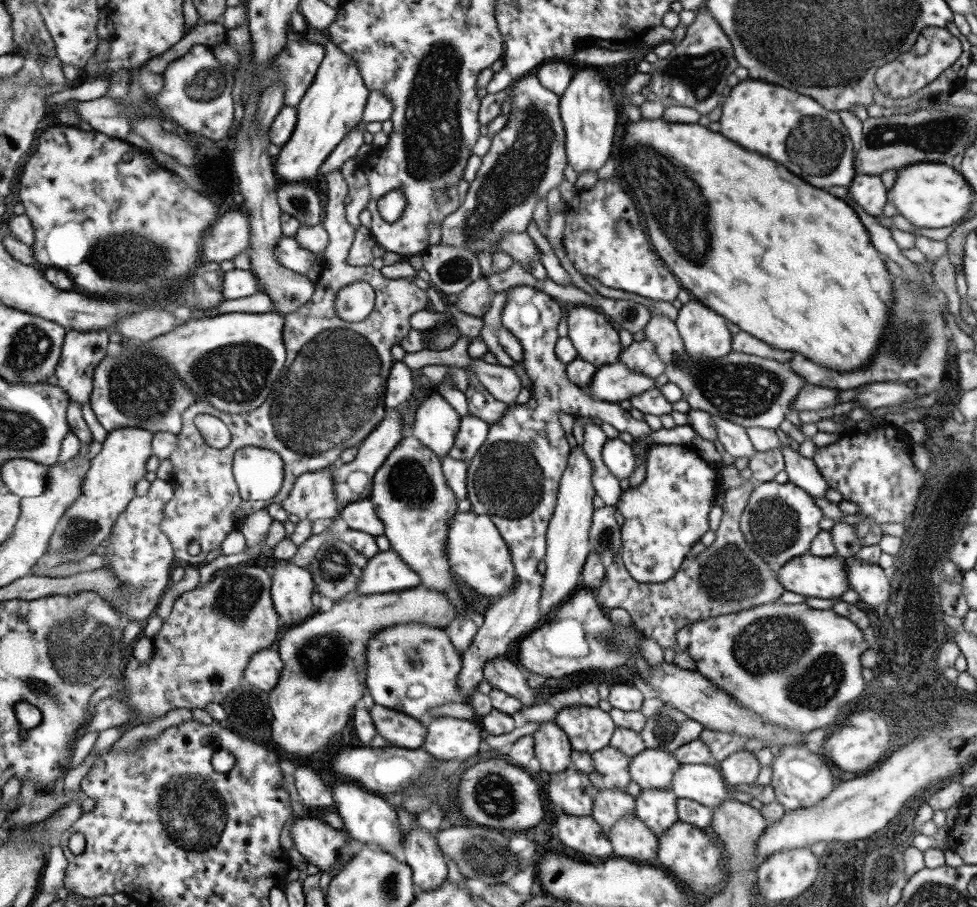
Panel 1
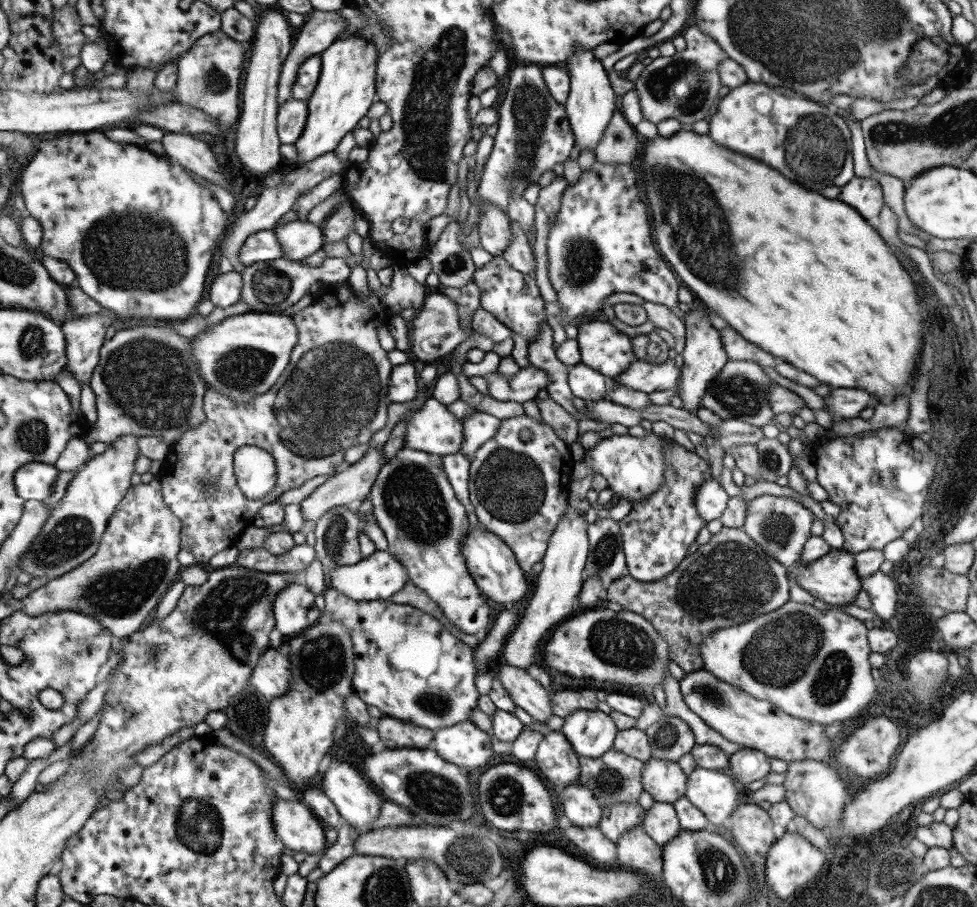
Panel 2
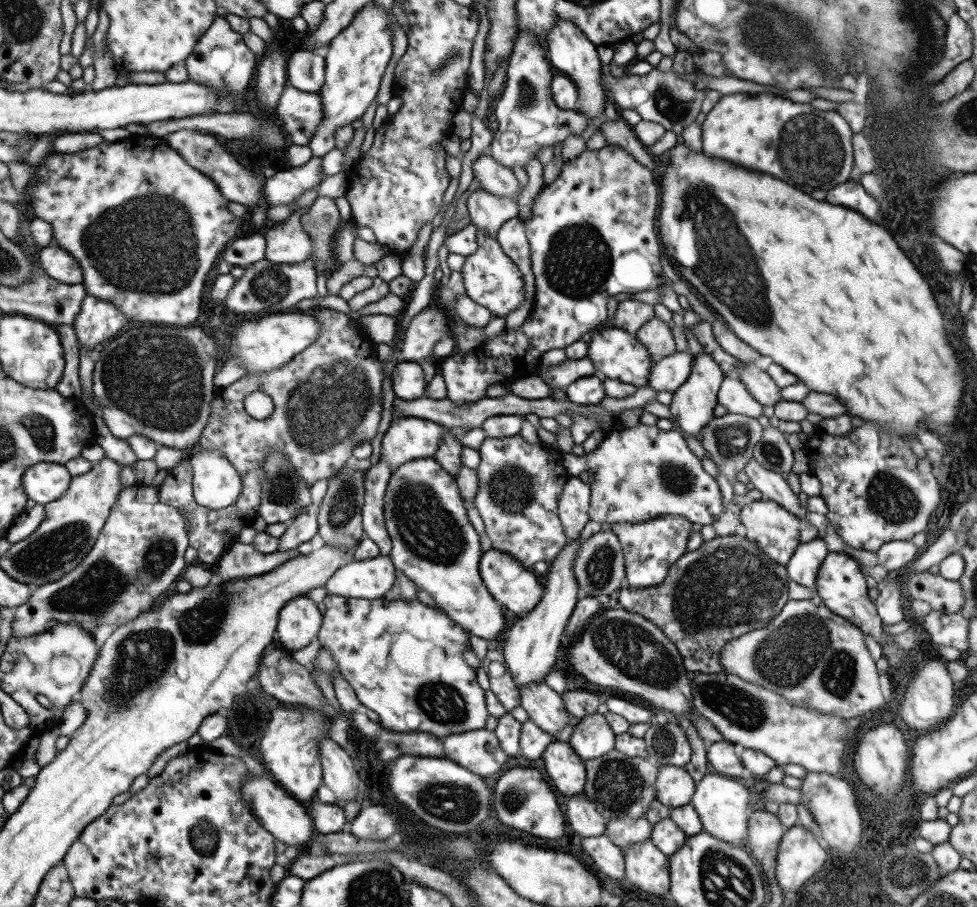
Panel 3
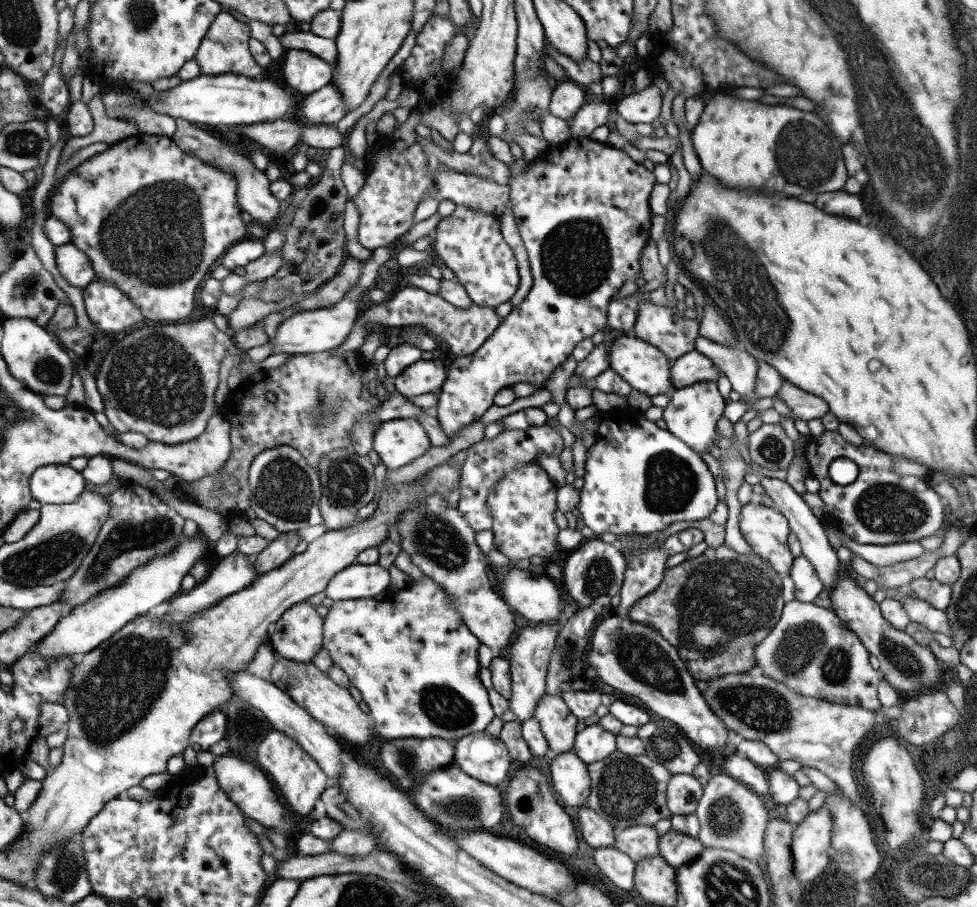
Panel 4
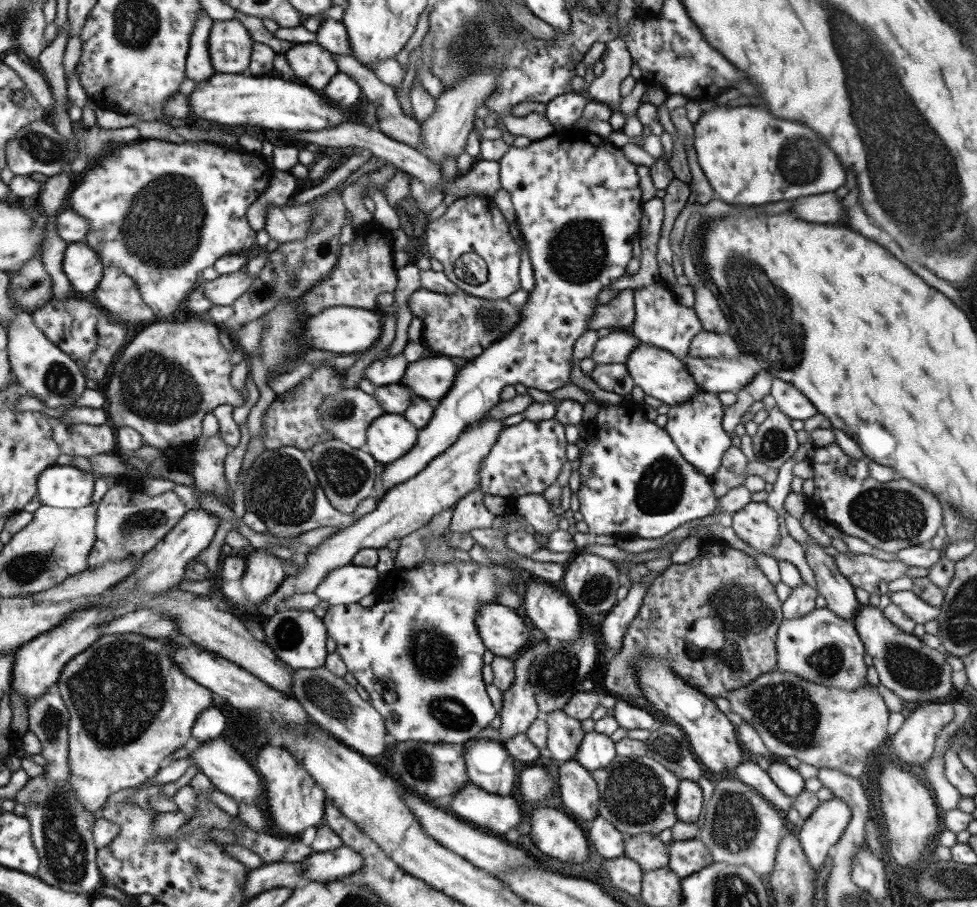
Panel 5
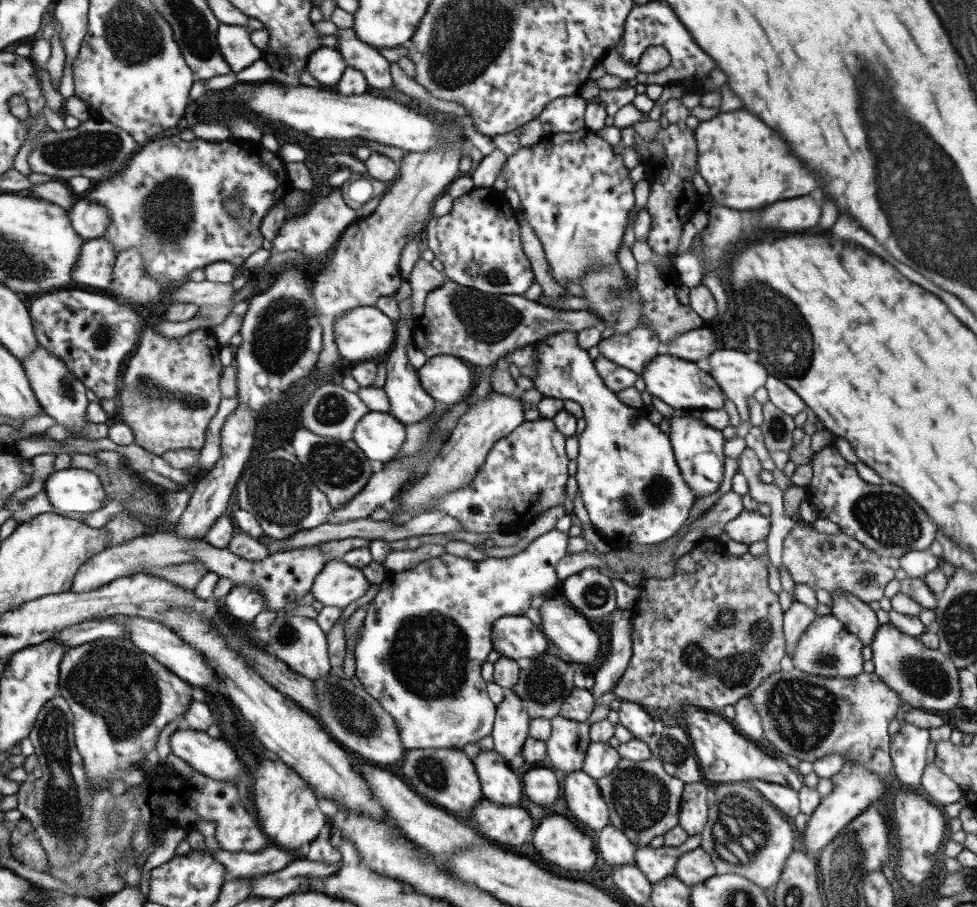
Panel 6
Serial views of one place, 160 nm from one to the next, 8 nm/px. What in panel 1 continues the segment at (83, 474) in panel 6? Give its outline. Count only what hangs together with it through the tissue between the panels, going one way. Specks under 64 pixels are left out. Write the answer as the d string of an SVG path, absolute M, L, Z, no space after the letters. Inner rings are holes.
M14 458L2 466L2 479L17 496L38 497L46 491L49 467L35 460Z

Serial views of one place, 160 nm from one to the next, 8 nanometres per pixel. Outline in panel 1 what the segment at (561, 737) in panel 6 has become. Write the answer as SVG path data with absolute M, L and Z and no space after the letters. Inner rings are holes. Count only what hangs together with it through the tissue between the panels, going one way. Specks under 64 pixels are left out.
M497 657L485 663L482 675L482 679L488 682L492 689L510 694L520 700L523 707L535 704L533 703L535 690L528 687L526 681L528 674L516 663Z

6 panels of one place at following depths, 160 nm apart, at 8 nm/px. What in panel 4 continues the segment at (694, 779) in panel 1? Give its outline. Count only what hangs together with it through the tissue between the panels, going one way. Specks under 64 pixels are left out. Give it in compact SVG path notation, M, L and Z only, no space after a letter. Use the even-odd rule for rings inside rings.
M725 774L711 776L702 786L701 798L693 812L699 825L696 838L703 847L728 850L756 862L764 856L763 833L770 818L770 813L765 811L765 803L750 787L733 777Z

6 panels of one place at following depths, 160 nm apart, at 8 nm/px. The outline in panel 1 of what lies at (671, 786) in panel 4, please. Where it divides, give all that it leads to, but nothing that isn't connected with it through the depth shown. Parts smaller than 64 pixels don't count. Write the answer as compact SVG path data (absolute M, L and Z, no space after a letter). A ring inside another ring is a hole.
M661 748L643 749L629 759L630 780L640 789L669 787L672 774L679 766L673 755Z

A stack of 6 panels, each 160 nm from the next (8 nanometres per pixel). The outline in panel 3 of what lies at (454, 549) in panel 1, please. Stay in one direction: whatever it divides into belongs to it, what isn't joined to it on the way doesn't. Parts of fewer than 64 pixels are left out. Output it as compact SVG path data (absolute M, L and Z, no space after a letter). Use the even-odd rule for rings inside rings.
M494 549L487 550L481 554L478 569L479 577L491 597L515 614L527 614L541 600L543 586L539 578L532 570L521 566L509 554L503 554Z

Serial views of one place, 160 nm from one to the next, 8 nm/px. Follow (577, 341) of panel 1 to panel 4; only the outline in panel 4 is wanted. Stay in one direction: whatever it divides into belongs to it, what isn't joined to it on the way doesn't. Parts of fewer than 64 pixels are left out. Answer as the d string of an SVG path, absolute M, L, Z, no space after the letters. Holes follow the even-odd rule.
M632 334L621 335L608 342L608 363L608 368L616 372L633 390L643 392L648 397L663 393L669 396L676 390L670 379L670 362L665 355Z

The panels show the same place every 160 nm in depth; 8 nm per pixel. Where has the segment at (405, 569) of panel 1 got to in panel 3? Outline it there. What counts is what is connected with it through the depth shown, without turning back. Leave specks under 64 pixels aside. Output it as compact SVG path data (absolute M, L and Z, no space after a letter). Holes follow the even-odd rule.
M375 556L341 565L327 580L328 594L342 598L381 599L395 582L396 568L388 556Z

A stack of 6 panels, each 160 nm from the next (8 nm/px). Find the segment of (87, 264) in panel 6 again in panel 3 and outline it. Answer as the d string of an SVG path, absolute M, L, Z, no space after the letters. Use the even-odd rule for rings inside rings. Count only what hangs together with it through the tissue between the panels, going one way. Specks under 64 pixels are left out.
M53 244L42 247L39 256L39 265L49 276L70 285L84 282L84 272L80 263L60 246Z

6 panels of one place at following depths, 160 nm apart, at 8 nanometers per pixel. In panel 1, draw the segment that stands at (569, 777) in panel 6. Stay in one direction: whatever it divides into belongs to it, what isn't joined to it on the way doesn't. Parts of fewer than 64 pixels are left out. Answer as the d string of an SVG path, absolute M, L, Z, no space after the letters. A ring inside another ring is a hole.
M545 721L530 734L533 737L535 765L551 774L571 768L572 748L567 735L554 722Z

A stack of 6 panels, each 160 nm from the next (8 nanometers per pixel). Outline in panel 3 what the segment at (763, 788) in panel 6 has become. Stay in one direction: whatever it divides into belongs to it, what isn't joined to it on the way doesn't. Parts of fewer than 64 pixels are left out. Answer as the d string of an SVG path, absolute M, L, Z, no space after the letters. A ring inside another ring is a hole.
M725 740L706 744L706 762L715 772L742 781L752 774L741 764L740 758L733 752L733 746Z

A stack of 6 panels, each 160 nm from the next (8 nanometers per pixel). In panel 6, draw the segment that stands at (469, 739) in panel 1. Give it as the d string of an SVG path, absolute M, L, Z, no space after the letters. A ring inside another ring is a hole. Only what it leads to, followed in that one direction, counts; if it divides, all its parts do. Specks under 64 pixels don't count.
M480 750L472 763L480 782L481 795L486 800L499 805L519 804L522 789L519 778L499 753Z

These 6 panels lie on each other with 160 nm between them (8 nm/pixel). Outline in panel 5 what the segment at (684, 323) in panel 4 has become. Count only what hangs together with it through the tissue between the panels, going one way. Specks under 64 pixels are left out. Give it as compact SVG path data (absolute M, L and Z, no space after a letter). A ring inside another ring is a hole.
M656 279L633 291L634 315L629 326L629 332L641 343L656 346L670 352L679 359L684 359L689 343L701 329L699 319L692 308L685 308L663 285L663 281Z

